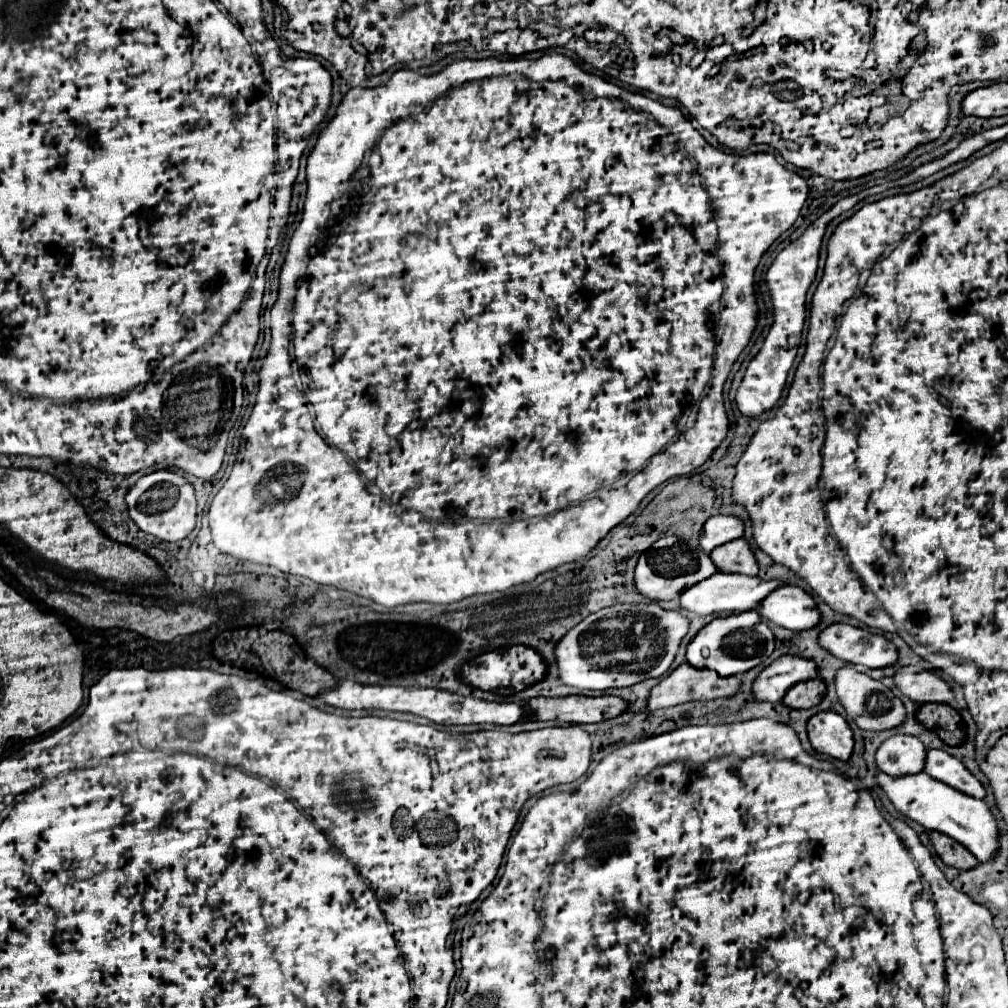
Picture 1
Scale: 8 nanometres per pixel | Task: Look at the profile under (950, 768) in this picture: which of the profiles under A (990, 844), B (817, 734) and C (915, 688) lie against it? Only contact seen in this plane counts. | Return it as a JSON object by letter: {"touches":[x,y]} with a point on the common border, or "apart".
{"A":{"touches":[951,786]},"B":"apart","C":"apart"}

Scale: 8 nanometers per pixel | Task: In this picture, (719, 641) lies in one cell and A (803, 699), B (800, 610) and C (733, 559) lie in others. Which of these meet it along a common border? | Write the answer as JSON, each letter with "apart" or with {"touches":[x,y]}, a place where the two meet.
{"A":"apart","B":{"touches":[760,617]},"C":"apart"}

